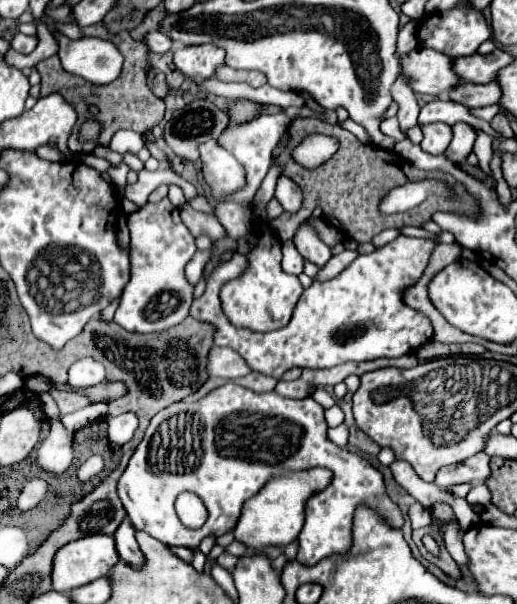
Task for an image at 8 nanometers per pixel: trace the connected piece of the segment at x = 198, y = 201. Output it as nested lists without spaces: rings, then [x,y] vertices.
[[[196,196],[195,198],[187,201],[187,203],[197,211],[215,215],[214,206],[203,196]]]

